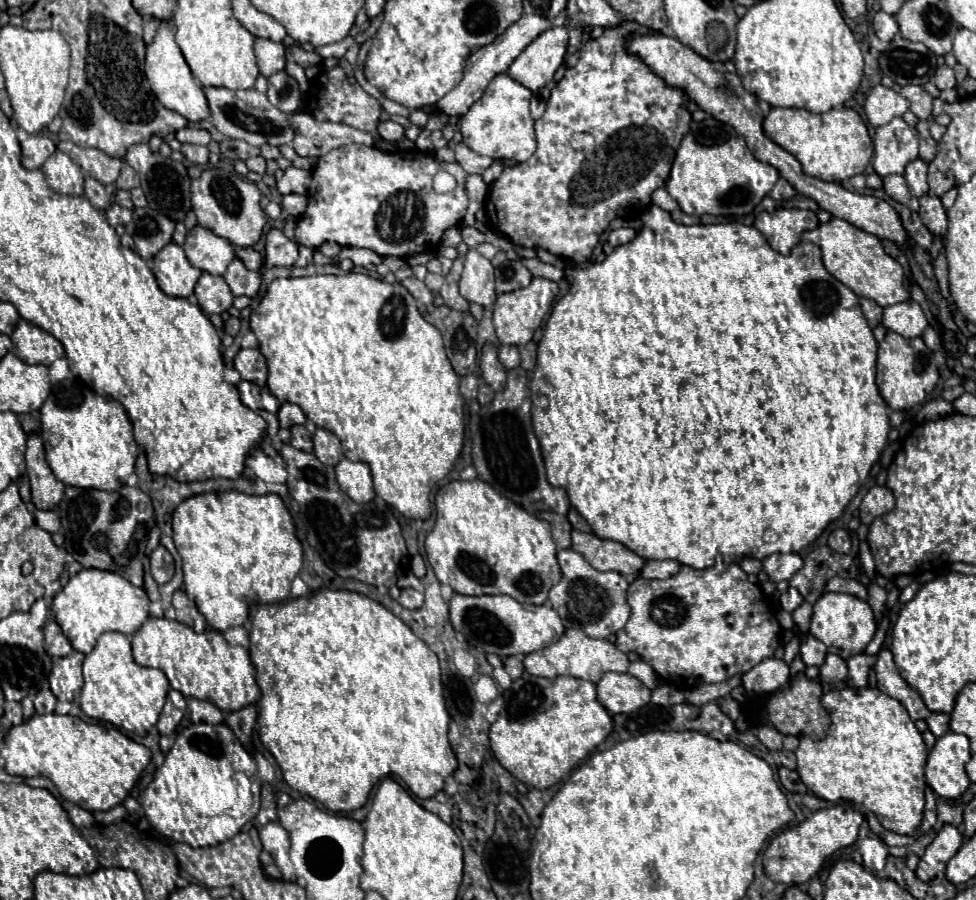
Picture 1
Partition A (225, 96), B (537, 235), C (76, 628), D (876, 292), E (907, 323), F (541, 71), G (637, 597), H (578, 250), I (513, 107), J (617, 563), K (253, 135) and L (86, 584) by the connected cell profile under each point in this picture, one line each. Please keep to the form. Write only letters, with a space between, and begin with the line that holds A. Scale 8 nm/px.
A K
B H
C L
D
E
F
G
I
J

